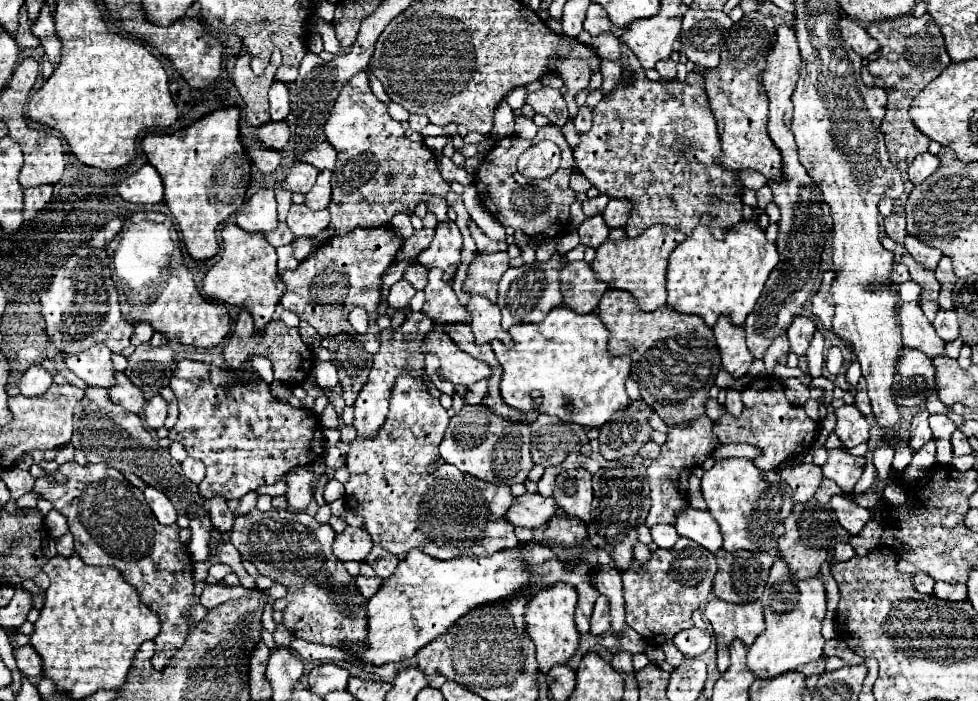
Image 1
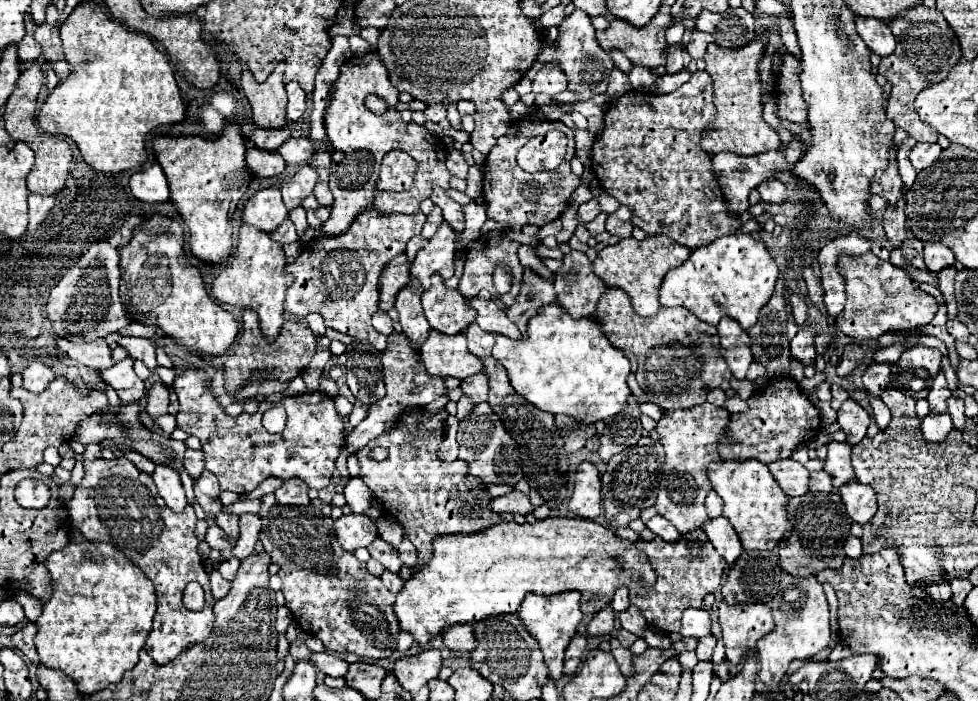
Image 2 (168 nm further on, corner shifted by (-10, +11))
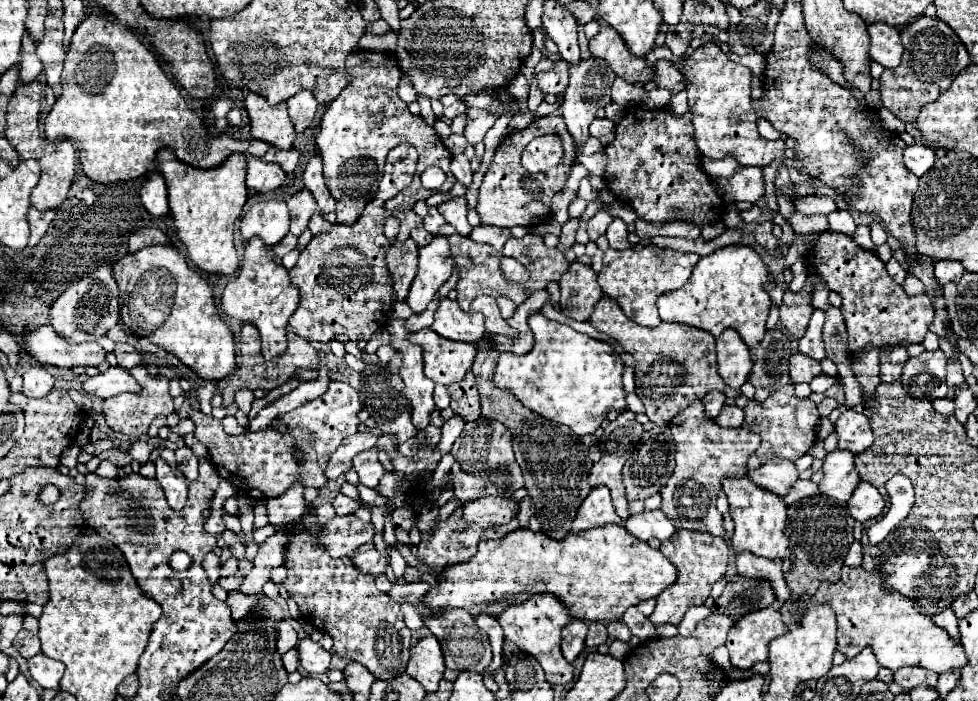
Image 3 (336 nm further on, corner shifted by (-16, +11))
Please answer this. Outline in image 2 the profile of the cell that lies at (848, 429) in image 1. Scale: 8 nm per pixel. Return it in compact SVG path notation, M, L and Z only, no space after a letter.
M848 398L838 410L838 424L848 436L848 444L858 444L870 426L870 414L852 398Z

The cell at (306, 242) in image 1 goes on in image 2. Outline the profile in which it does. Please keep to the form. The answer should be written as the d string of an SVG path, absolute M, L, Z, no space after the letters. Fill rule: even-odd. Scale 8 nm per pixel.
M370 50L364 56L352 56L340 66L336 90L324 114L328 142L334 146L332 166L330 166L330 188L334 194L334 204L330 208L330 218L322 224L322 228L320 230L306 228L306 232L300 236L300 244L346 232L358 214L372 208L380 210L382 214L418 214L420 202L430 198L434 186L440 186L444 190L450 188L448 184L450 172L446 172L444 166L446 156L440 156L442 140L430 134L424 126L418 126L414 122L404 124L400 112L396 110L396 102L398 102L396 94L398 90L390 84L388 72L376 50ZM368 94L378 94L388 104L390 110L384 114L370 112L366 108ZM394 148L406 150L420 164L420 170L416 174L416 186L412 186L412 192L404 192L404 194L396 192L396 198L392 196L392 192L382 192L376 188L382 156L386 156Z

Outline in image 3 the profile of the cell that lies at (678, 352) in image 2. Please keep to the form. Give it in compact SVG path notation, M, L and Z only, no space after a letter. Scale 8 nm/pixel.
M602 298L592 316L590 324L616 340L628 354L632 354L636 366L636 394L640 396L646 416L656 426L666 426L678 412L688 408L694 400L700 400L710 390L724 392L724 380L716 372L716 350L714 336L684 324L662 322L656 328L634 324L620 312L620 306L612 298Z

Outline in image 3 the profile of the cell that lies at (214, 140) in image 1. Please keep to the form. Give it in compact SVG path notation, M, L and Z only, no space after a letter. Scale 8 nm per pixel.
M164 148L158 152L156 162L168 186L168 204L176 234L186 246L192 264L210 274L234 274L238 270L238 254L232 242L232 232L234 222L248 200L246 156L234 154L218 168L200 170L178 162L176 156Z

